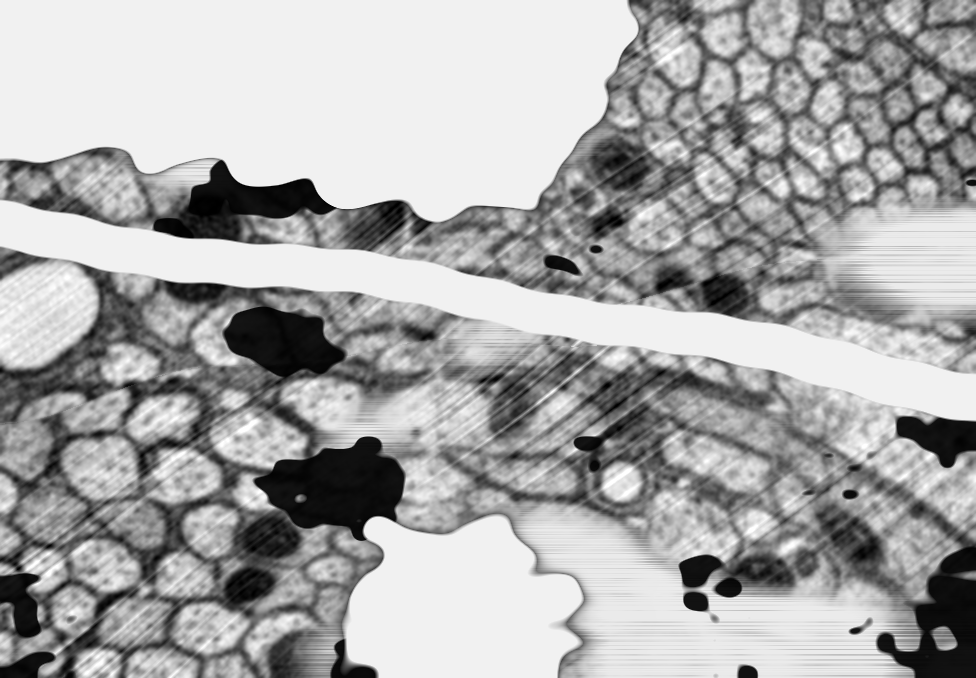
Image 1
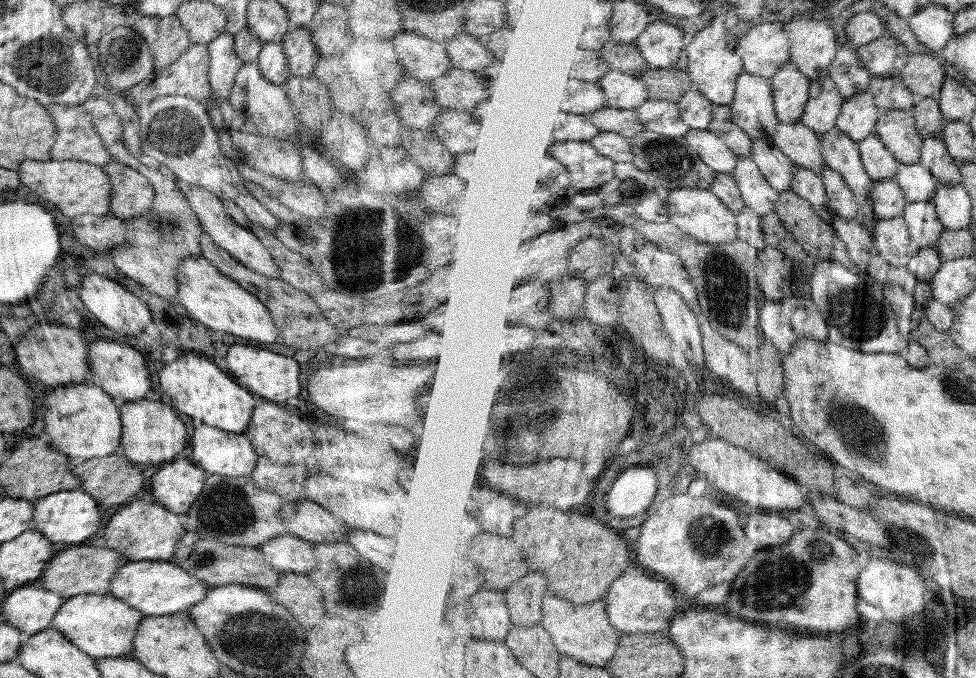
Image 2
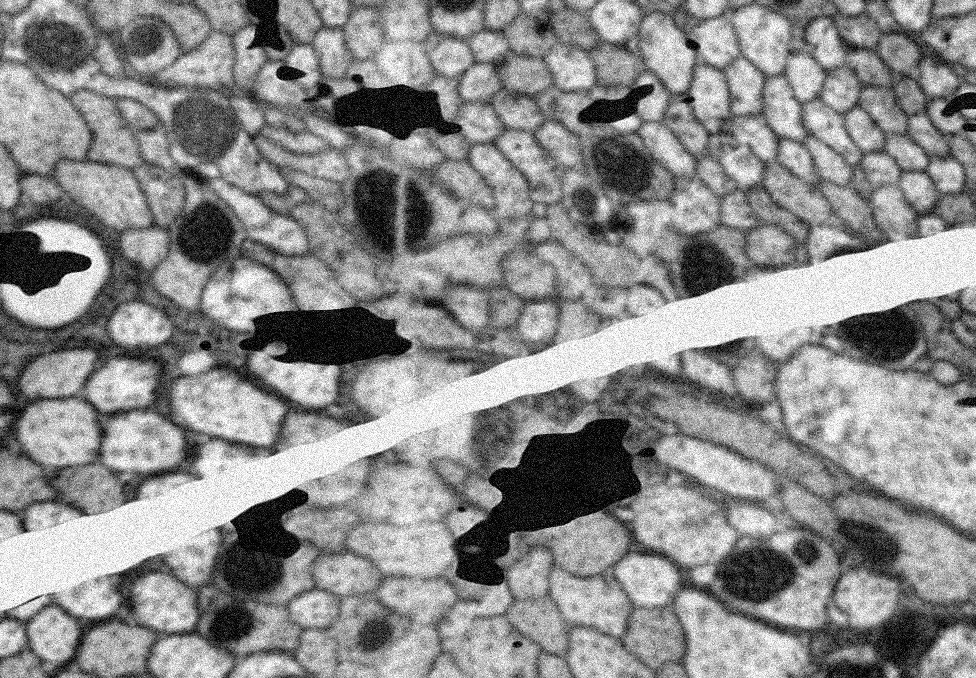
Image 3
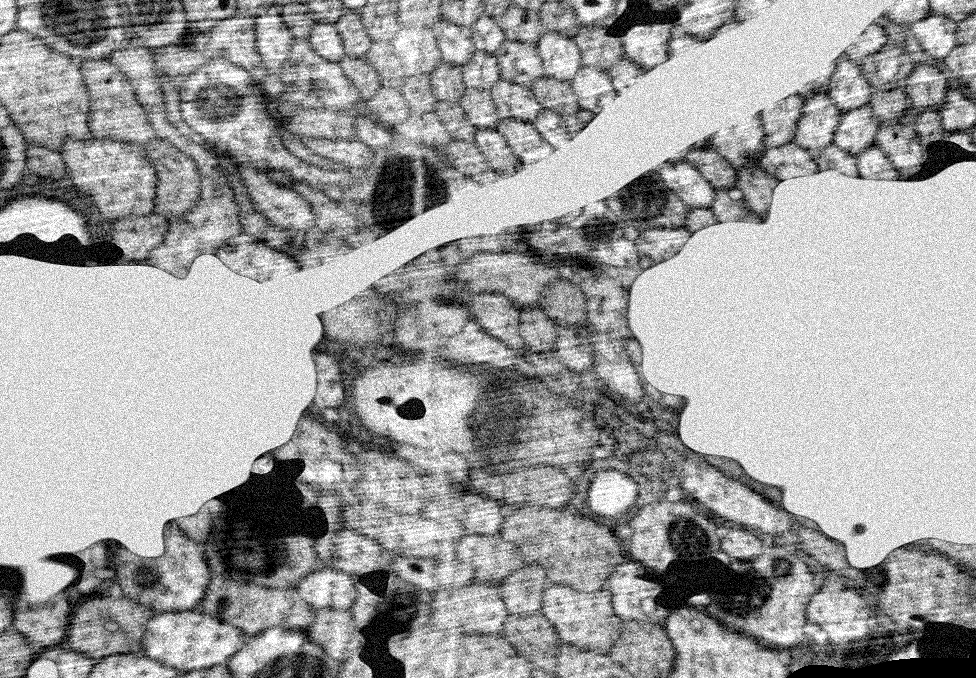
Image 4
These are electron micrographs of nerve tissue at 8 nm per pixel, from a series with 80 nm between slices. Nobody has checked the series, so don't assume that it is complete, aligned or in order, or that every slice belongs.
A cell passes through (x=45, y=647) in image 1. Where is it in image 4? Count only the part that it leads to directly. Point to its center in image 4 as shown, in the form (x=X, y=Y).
(x=8, y=656)

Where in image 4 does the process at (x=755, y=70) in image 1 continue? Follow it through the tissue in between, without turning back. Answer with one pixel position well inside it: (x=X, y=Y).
(x=784, y=110)

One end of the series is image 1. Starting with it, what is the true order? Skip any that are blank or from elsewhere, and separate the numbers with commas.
1, 3, 2, 4

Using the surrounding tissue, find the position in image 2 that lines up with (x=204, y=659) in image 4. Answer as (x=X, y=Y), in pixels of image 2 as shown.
(x=165, y=604)

